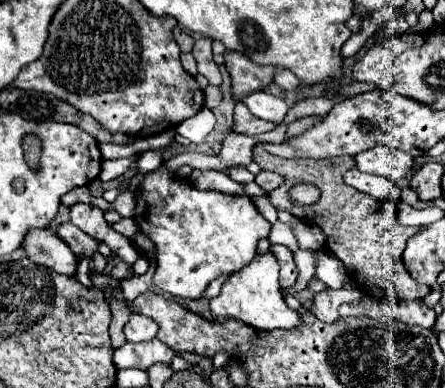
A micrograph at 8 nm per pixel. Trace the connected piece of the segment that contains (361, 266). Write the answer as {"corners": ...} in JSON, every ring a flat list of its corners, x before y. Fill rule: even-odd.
{"corners":[[259,146,253,148,253,160,261,166,261,170,269,170,269,172,277,172,283,176,283,184,279,188,275,188,273,192,269,192,269,202,277,208,277,210,287,210,289,214,293,214,295,218,299,220,307,220,315,226,319,226,325,234,325,246,327,250,331,251,331,254,335,258,339,258,347,272,355,278,355,282,359,286,371,286,371,288,363,288,367,290,369,294,373,294,375,298,385,298,385,300,393,300,395,302,395,294,399,296,399,302,401,300,423,300,427,294,429,294,429,288,425,284,419,284,415,282,409,272,405,270,403,266,403,250,407,246,407,240,415,234,415,232,421,232,423,226,403,226,399,224,397,220,397,206,389,200,377,200,377,198,371,198,369,194,363,194,351,186,347,186,343,182,343,172,349,170,351,166,355,166,353,158,351,156,345,156,345,158,325,158,325,160,283,160,283,158,277,158,277,156,271,156,267,152,263,152],[297,182,309,182,309,184,315,184,319,190,321,190,321,198,317,204,313,206,297,206,293,204,287,194,289,194,289,188,291,184,297,184]]}

